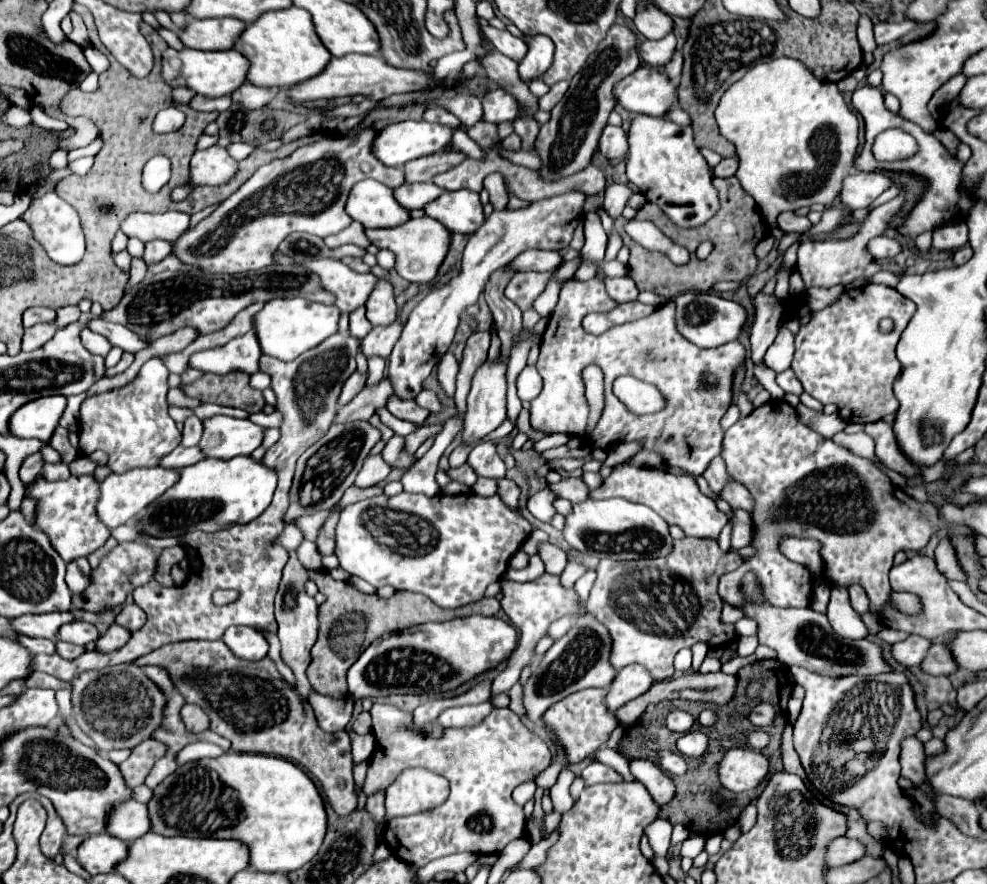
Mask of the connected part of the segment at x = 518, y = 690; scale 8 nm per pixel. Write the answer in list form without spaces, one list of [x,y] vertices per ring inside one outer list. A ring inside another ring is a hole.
[[[515,682],[515,684],[513,684],[513,688],[509,690],[509,696],[511,696],[511,704],[509,704],[509,708],[511,708],[513,712],[517,712],[519,716],[525,716],[525,712],[523,712],[523,693],[521,682]]]

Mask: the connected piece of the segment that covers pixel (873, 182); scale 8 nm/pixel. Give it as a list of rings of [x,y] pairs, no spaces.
[[[855,172],[843,181],[841,202],[851,210],[867,208],[891,184],[893,182],[887,172]]]

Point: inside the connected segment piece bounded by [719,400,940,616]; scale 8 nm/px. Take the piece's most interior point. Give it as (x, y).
(861, 520)

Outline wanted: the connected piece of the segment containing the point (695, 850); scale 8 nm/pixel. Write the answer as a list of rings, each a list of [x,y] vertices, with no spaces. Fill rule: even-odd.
[[[691,836],[691,838],[687,838],[687,840],[681,844],[681,856],[695,858],[697,854],[701,854],[703,846],[705,846],[705,838],[703,838],[703,836]]]

